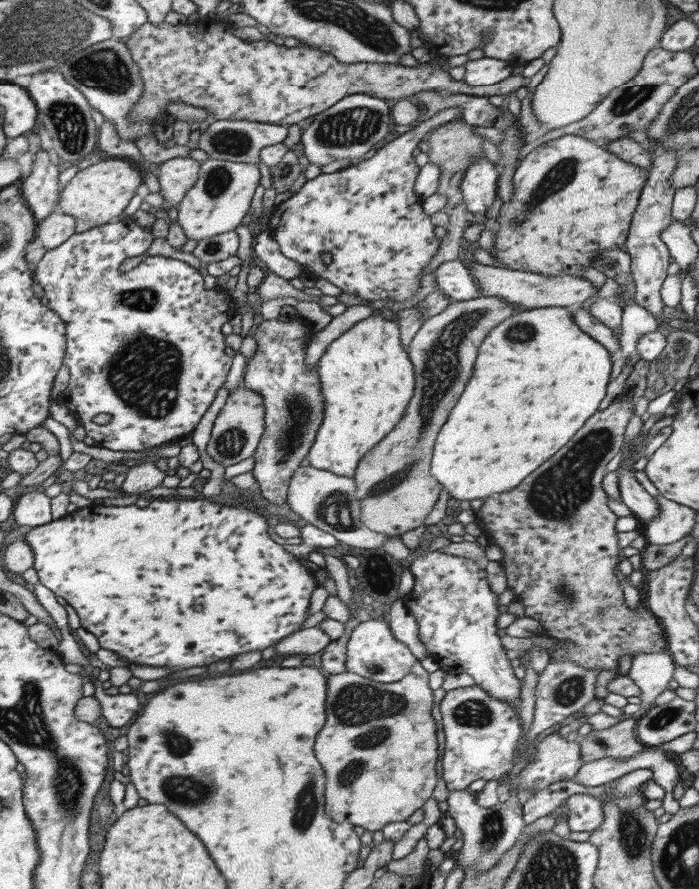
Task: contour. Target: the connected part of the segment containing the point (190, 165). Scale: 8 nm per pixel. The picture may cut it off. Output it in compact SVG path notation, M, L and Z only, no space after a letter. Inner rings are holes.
M174 157L154 168L160 183L162 208L178 207L184 195L196 184L201 163L191 157Z

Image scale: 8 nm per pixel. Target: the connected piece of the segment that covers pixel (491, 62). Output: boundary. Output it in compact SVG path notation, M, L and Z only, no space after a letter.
M485 56L464 64L463 81L470 86L492 86L506 80L513 69L508 62Z

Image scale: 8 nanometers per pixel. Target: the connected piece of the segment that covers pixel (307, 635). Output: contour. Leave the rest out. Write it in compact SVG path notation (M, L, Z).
M317 627L300 629L288 634L286 638L282 638L275 648L277 652L282 654L291 654L292 656L302 654L316 654L323 648L326 648L332 641L325 631Z

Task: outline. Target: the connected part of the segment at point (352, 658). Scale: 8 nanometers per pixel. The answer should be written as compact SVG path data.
M376 619L360 622L354 627L346 644L347 671L379 683L388 684L402 680L416 664L417 658L392 633L389 624Z

